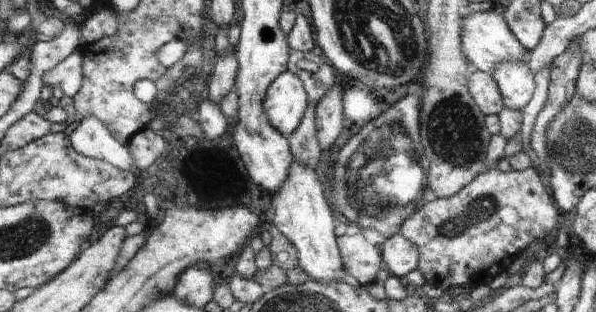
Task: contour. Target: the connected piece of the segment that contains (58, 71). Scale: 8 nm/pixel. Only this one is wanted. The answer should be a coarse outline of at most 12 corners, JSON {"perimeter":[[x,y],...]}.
{"perimeter":[[85,46],[44,74],[74,98],[84,81]]}

